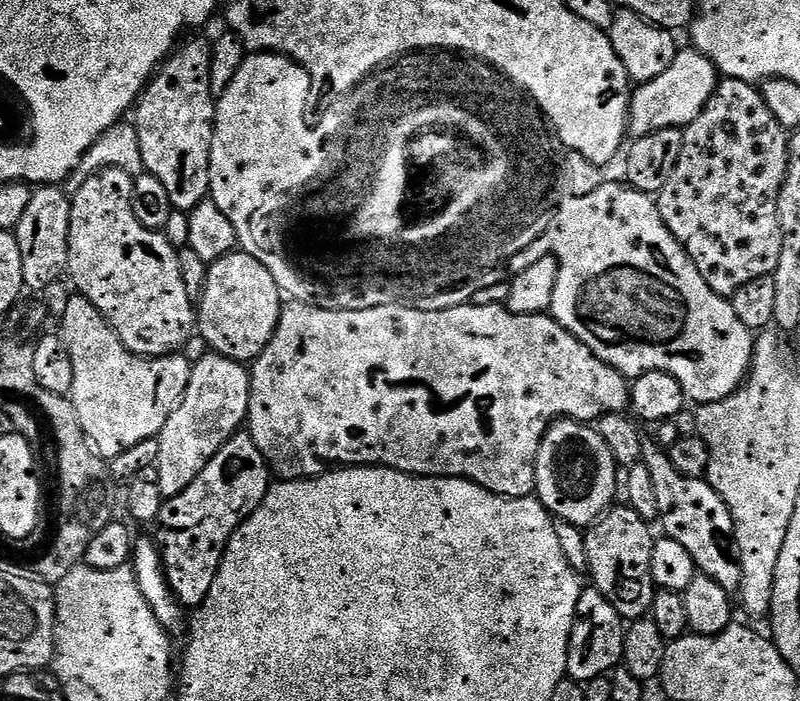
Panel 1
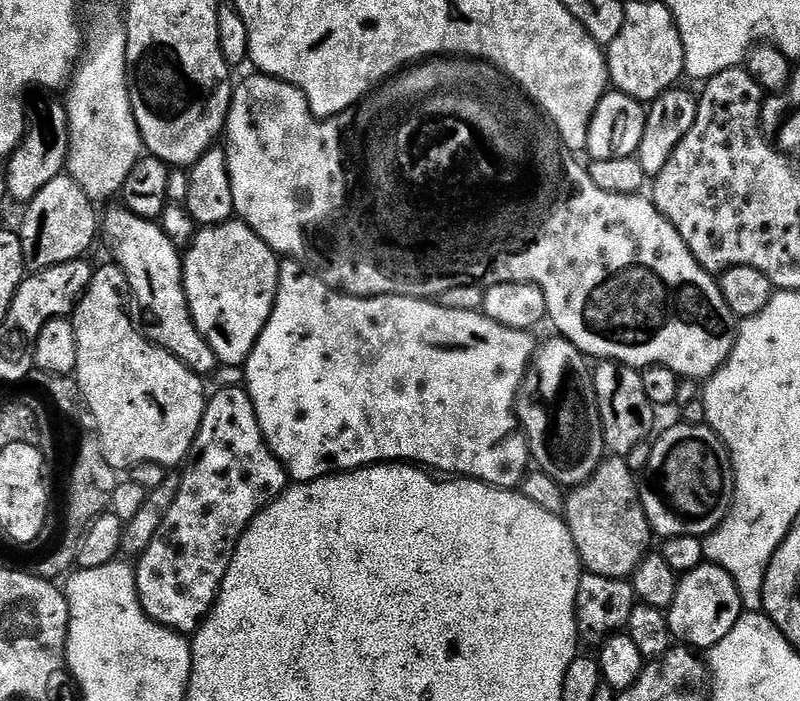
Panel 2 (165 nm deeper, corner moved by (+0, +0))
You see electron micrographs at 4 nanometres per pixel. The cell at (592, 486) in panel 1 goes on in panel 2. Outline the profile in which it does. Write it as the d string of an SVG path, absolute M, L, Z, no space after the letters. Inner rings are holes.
M563 338L555 339L542 344L534 363L524 376L524 383L516 395L516 418L522 425L524 435L528 437L528 451L535 467L550 474L554 482L571 490L578 484L585 484L596 473L598 466L606 458L606 449L600 411L596 405L596 389L589 365L585 363L580 368L560 368L560 364L568 364L568 347L572 344Z

